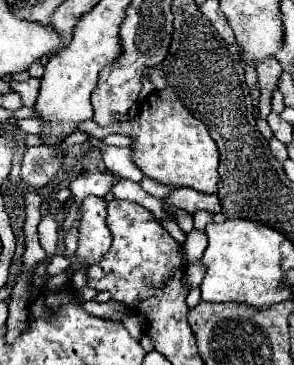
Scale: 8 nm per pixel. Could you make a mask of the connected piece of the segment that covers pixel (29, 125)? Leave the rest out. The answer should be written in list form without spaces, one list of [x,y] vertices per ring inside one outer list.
[[[37,118],[19,119],[17,123],[18,127],[21,127],[28,134],[39,134],[45,124],[44,121]]]

